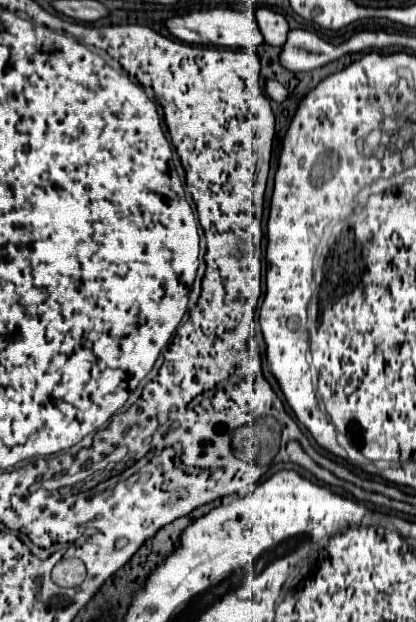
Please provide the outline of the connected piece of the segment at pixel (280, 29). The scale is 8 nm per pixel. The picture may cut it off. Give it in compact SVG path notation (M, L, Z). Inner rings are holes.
M266 6L256 7L254 10L259 28L261 28L261 34L265 38L265 44L283 46L287 40L287 32L289 32L287 20Z

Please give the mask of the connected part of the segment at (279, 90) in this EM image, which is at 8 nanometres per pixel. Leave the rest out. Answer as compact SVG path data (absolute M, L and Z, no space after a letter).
M266 80L264 91L271 100L276 102L283 102L287 98L287 90L277 80Z

